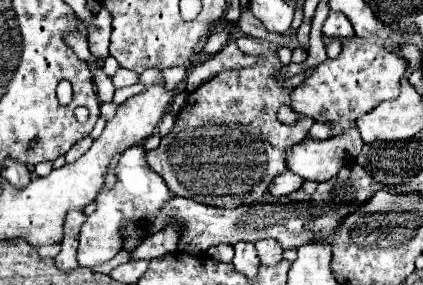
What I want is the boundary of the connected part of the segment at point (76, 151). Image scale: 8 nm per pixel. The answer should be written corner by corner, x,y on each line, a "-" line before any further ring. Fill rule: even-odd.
86,136
84,140
80,140
80,142
76,142
66,154
64,154
64,158
66,158
66,162
74,162
74,160
78,160
88,148
92,146
92,138
90,136

